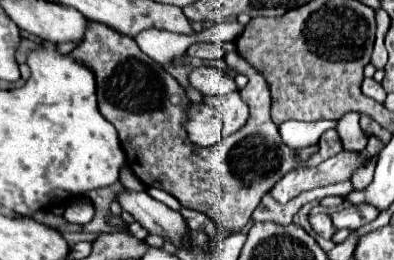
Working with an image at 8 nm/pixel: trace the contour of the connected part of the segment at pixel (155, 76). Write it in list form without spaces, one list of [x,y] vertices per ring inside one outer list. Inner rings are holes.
[[[88,21],[88,27],[86,27],[86,37],[84,37],[84,41],[82,41],[82,45],[80,47],[76,47],[76,51],[74,51],[74,59],[78,59],[78,61],[82,61],[82,63],[86,63],[92,71],[94,71],[94,75],[96,75],[96,83],[98,83],[98,105],[100,105],[100,113],[116,127],[116,131],[118,131],[118,137],[120,137],[120,143],[122,143],[122,149],[124,149],[124,153],[126,153],[126,165],[130,165],[130,169],[132,169],[132,173],[146,185],[146,187],[158,187],[158,189],[164,189],[164,191],[168,191],[170,195],[174,195],[178,201],[180,201],[180,205],[182,207],[188,207],[188,209],[196,209],[196,211],[200,211],[200,213],[204,213],[204,215],[208,215],[216,225],[218,225],[218,229],[220,231],[228,231],[228,233],[236,233],[236,231],[240,231],[246,223],[248,223],[248,219],[250,219],[250,215],[252,215],[252,211],[258,207],[258,203],[260,203],[260,199],[266,195],[266,193],[270,193],[270,189],[288,173],[288,171],[292,171],[292,169],[296,169],[296,167],[316,167],[316,165],[320,165],[322,161],[326,161],[326,159],[330,159],[330,157],[334,157],[334,155],[338,155],[340,151],[342,151],[342,141],[340,141],[340,135],[338,135],[338,131],[336,129],[330,129],[330,131],[326,131],[322,137],[320,137],[320,141],[318,141],[318,151],[314,153],[314,155],[310,155],[310,159],[308,161],[304,161],[304,163],[298,163],[296,161],[296,151],[294,149],[290,149],[288,145],[280,145],[280,135],[276,133],[276,125],[272,123],[272,119],[270,119],[270,91],[268,91],[268,83],[266,83],[266,79],[248,63],[248,61],[244,61],[244,59],[240,59],[238,57],[238,53],[236,51],[230,51],[228,55],[226,55],[226,63],[228,63],[228,67],[230,69],[234,69],[236,73],[242,73],[242,75],[246,75],[250,81],[248,81],[248,85],[246,85],[246,89],[242,89],[240,91],[240,95],[244,97],[244,101],[248,103],[248,107],[250,107],[250,117],[248,117],[248,121],[246,121],[246,125],[244,125],[244,129],[240,129],[240,131],[236,131],[234,135],[230,135],[230,137],[226,137],[226,141],[224,141],[224,147],[222,149],[208,149],[208,151],[204,151],[204,149],[198,149],[196,145],[192,145],[190,141],[188,141],[188,137],[186,137],[186,133],[184,133],[184,103],[186,103],[186,93],[184,93],[184,89],[178,85],[178,81],[172,77],[172,75],[168,75],[164,69],[162,69],[162,65],[160,63],[156,63],[156,61],[152,61],[148,55],[144,55],[144,53],[140,53],[140,47],[136,45],[136,41],[132,39],[132,37],[126,37],[126,35],[122,35],[122,33],[118,33],[116,29],[112,29],[112,27],[108,27],[108,25],[102,25],[102,23],[96,23],[96,21]],[[174,95],[180,95],[180,97],[184,97],[184,103],[182,105],[172,105],[172,97]]]

